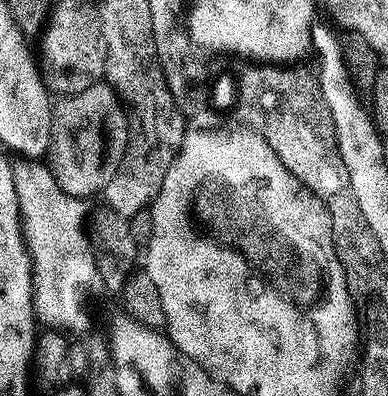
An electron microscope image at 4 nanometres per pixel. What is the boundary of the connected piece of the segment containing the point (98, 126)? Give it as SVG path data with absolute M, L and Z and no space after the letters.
M96 82L56 107L51 121L49 169L65 195L98 197L117 174L129 143L129 120L110 84Z

